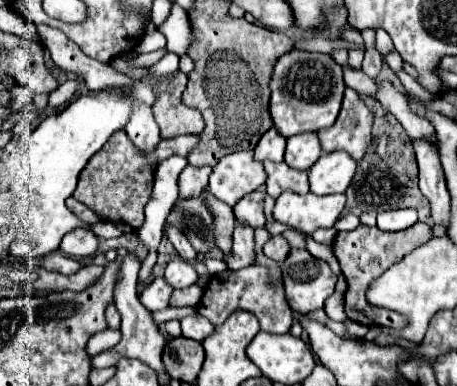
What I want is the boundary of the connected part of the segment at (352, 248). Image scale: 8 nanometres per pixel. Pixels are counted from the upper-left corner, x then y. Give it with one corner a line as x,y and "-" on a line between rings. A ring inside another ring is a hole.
421,221
409,229
395,231
395,233
387,233
387,231
381,231
377,227
367,227
367,225
359,225
353,231
339,233
335,243
333,243
333,253
339,259
341,271
347,279
347,285
349,285
347,293
345,293
345,315
347,315
347,319
357,321
357,323
367,325
367,327
369,325
379,325
379,327
389,327
389,329
405,327
403,315
397,315
397,311
373,307
371,303
365,301
365,291
367,291
367,285
371,283
371,279
385,273
385,269
399,263
407,253
411,253
419,245
427,243
431,237
433,237
431,227
427,223
421,223

